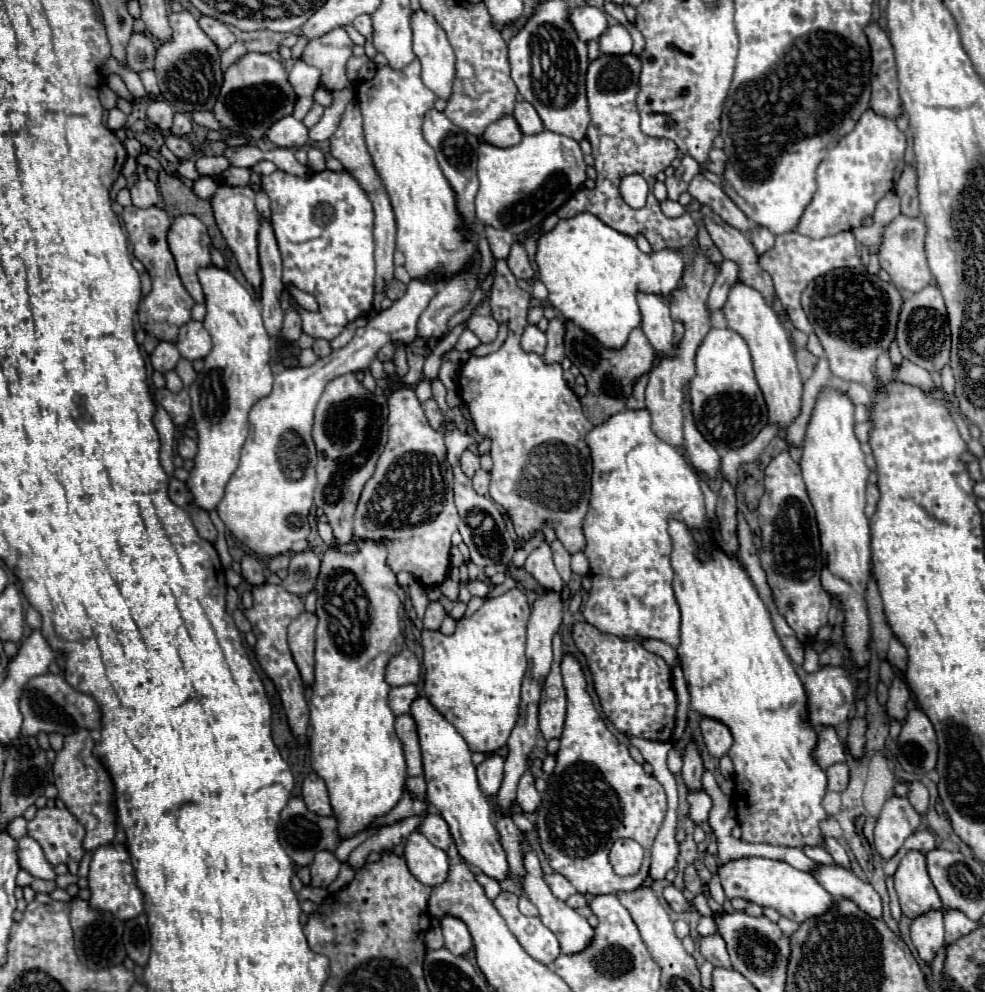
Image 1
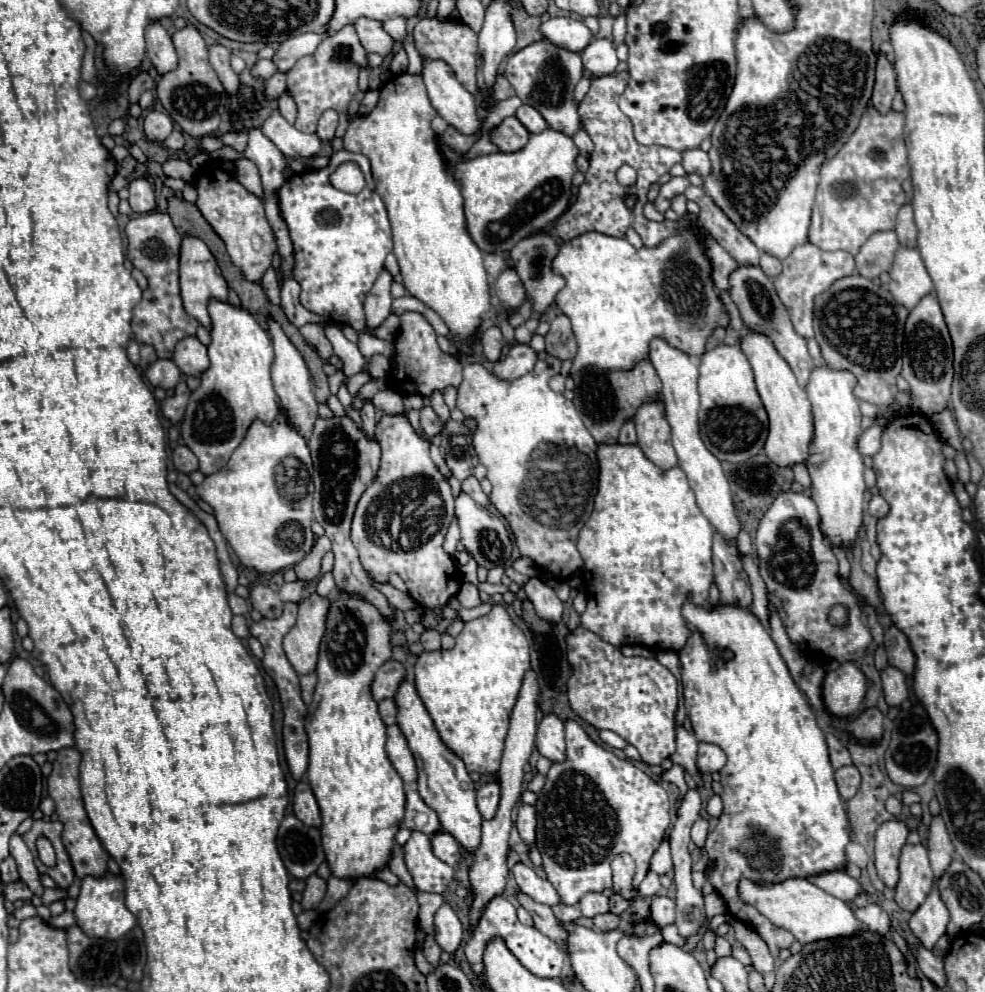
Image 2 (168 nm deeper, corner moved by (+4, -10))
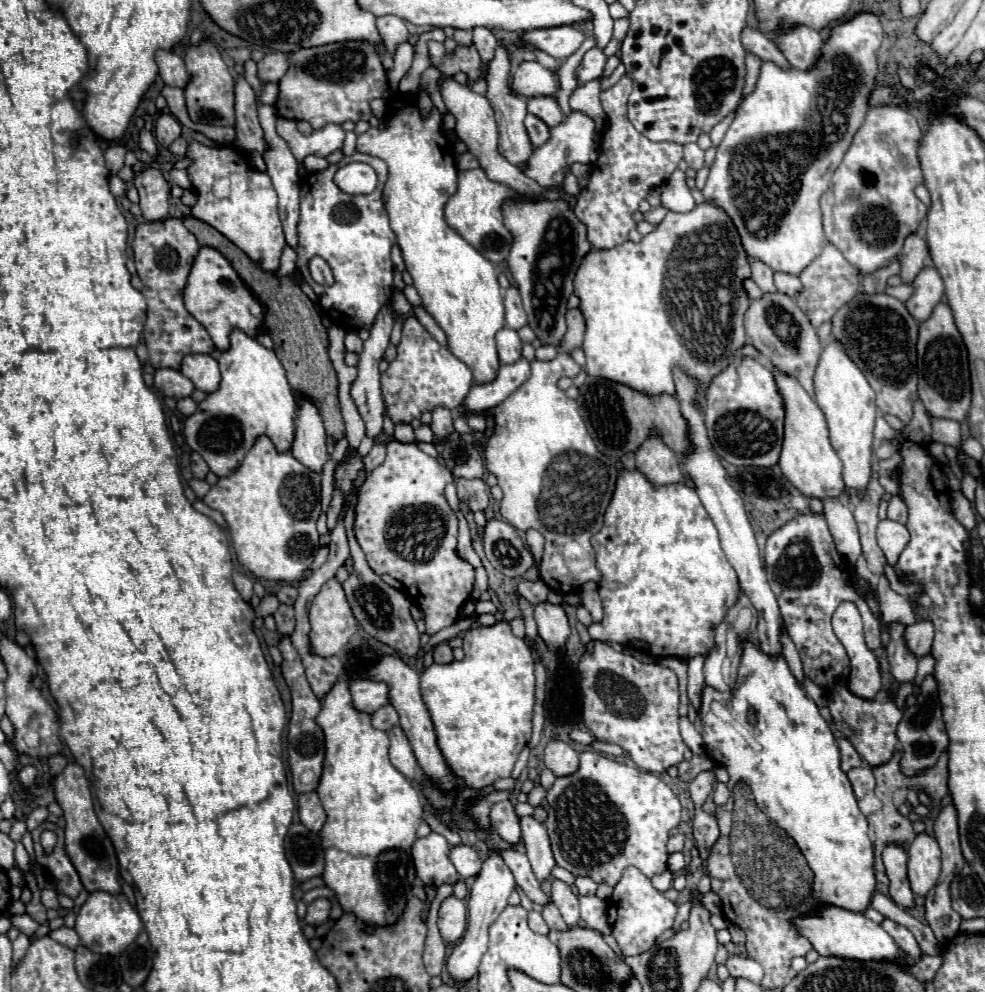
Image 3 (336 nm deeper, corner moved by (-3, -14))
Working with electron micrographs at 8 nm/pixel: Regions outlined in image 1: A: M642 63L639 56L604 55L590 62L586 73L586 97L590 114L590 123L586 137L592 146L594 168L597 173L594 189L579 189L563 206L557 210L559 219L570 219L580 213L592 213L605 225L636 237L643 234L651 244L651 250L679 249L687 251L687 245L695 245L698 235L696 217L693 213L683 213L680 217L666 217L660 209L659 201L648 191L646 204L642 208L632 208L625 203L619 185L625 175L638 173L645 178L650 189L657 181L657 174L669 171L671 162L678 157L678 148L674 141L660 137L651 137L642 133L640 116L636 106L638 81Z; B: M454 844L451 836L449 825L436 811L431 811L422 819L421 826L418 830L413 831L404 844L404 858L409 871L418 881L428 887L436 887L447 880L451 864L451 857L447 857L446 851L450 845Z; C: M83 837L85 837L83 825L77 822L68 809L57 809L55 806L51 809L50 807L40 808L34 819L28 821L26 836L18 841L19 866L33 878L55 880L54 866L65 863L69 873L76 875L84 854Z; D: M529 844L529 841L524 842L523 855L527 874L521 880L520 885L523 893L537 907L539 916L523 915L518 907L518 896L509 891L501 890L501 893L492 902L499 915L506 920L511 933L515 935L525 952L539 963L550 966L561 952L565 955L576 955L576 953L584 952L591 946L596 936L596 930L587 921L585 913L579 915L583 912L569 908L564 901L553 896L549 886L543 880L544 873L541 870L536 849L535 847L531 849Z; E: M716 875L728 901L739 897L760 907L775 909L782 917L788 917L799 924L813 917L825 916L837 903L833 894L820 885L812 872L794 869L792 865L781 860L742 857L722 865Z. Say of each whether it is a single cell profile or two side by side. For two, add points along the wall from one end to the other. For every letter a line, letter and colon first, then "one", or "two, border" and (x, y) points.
A: one
B: two, border (418, 830), (438, 848), (442, 848), (445, 851)
C: two, border (26, 836), (30, 836), (40, 846), (45, 858), (53, 866)
D: two, border (539, 915), (540, 920), (558, 941), (562, 951)
E: one

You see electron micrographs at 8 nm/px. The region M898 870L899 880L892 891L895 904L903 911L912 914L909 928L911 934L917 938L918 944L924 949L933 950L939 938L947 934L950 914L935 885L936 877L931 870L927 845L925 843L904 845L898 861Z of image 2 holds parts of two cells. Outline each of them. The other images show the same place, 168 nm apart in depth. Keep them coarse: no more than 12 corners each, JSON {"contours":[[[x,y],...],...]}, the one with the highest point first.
{"contours":[[[904,845],[892,891],[912,914],[935,885],[927,845]],[[937,886],[909,920],[911,934],[933,950],[950,914]]]}

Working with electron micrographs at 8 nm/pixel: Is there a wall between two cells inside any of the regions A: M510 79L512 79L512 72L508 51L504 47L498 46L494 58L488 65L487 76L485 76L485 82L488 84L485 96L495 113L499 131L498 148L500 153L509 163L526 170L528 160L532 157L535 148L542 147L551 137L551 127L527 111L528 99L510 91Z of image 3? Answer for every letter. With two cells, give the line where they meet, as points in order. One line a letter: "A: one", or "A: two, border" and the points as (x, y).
A: two, border (528, 112), (523, 123), (534, 148)

